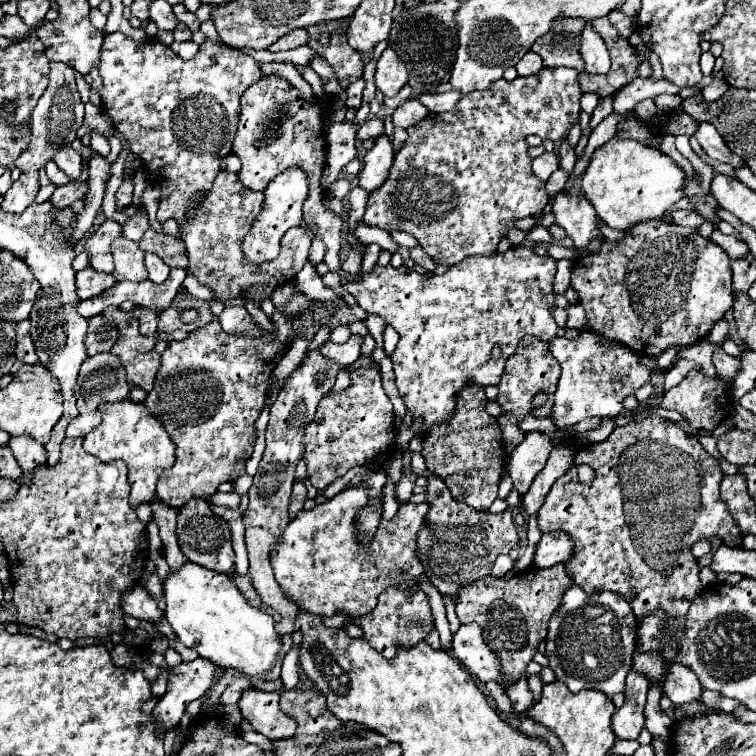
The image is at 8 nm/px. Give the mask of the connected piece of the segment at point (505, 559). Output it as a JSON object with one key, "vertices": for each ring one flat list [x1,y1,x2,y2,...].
{"vertices":[[499,556,499,558,495,560,495,564,493,564,491,576,493,576,493,578,505,576,505,574,513,568,513,562,515,562,515,560,511,560,511,556]]}

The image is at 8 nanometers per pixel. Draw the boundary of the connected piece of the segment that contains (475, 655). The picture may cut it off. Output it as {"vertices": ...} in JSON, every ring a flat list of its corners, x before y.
{"vertices":[[475,622,461,624,453,634,453,656,459,660,477,680,499,682,499,662,495,654,481,638,481,628]]}

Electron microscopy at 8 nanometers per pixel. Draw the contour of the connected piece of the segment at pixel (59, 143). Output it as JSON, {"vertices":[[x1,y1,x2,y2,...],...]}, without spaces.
{"vertices":[[51,62,49,86,31,114,29,148,15,160,15,166,19,168,21,176,5,192,1,204,3,212,23,212,31,202,35,202,35,194,39,190,39,168,45,166,49,160,53,160,61,148,71,146,71,142,77,138,77,128,81,126,81,120,83,120,83,104,75,86,75,72,67,64]]}

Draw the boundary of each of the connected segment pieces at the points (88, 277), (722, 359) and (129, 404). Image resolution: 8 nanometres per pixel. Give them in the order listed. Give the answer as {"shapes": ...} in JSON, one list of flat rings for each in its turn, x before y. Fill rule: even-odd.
{"shapes":[[[91,266,83,268,77,272,77,294,81,300,87,300,87,298,93,298,97,294,101,294,103,290,115,286,117,280,113,278,113,274,107,274,107,272,99,272]],[[717,348,713,352,713,366,717,368,717,374,721,380,733,380,737,370,739,370,739,360,725,354,723,348]],[[127,398,121,402,101,404,99,412,103,420,93,432,85,436,83,448,103,462,123,460,129,466,129,484,131,484,129,502,133,508,141,502,151,502,155,498,157,478,165,468,169,468,175,462,173,440,167,436,163,424,147,410,143,402,133,402]]]}

